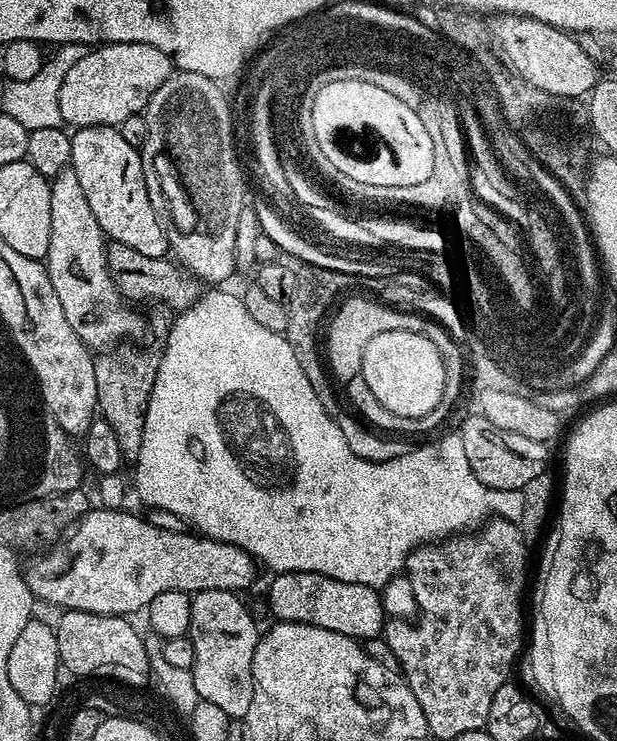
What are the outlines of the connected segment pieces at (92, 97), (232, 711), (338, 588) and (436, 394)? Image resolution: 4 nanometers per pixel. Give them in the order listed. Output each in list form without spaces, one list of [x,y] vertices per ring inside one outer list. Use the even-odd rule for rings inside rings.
[[[101,44],[93,47],[91,52],[84,58],[79,59],[70,72],[66,74],[62,84],[61,97],[58,103],[61,107],[61,118],[65,125],[72,124],[73,129],[85,128],[86,126],[118,126],[126,122],[126,118],[139,116],[147,108],[154,90],[166,82],[174,71],[172,57],[162,54],[154,46],[145,44]]]
[[[202,590],[192,596],[188,639],[194,646],[192,674],[195,689],[201,700],[214,702],[233,718],[243,718],[250,710],[252,695],[256,689],[252,683],[254,650],[262,632],[256,629],[252,612],[240,601],[241,597],[226,590]]]
[[[281,572],[271,577],[272,585],[268,588],[268,608],[276,615],[277,621],[285,624],[313,624],[326,630],[334,630],[338,634],[346,634],[351,640],[361,642],[381,635],[386,623],[386,613],[381,600],[381,593],[370,586],[362,586],[358,582],[338,582],[338,578],[330,578],[313,572]]]
[[[394,330],[392,333],[378,334],[378,338],[370,338],[370,346],[366,346],[366,354],[362,354],[360,376],[364,380],[363,387],[386,410],[398,414],[402,418],[418,419],[430,414],[442,398],[445,374],[442,368],[442,357],[429,338],[422,334]]]

